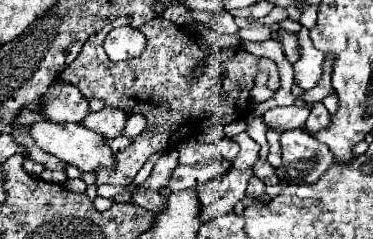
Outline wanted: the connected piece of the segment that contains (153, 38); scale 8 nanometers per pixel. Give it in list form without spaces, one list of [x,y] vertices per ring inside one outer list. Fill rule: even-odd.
[[[119,17],[113,23],[105,25],[101,31],[93,33],[85,41],[77,59],[59,75],[59,79],[63,79],[65,83],[79,87],[79,91],[85,93],[87,99],[97,97],[105,103],[105,107],[117,107],[127,115],[139,113],[147,119],[145,131],[139,133],[127,149],[115,155],[113,167],[95,169],[95,185],[131,185],[137,171],[153,153],[173,149],[177,141],[185,141],[189,139],[189,135],[197,135],[207,127],[227,125],[233,119],[245,117],[239,115],[239,111],[249,107],[249,93],[259,71],[267,71],[269,89],[279,89],[279,71],[271,59],[255,57],[243,47],[223,47],[207,51],[203,45],[197,43],[197,37],[191,31],[181,29],[179,25],[163,17],[155,17],[155,21],[139,27],[139,31],[147,37],[147,47],[139,57],[113,63],[103,49],[103,41],[111,29],[127,26],[130,22],[129,17]],[[200,61],[206,63],[206,66],[200,75],[195,75],[194,68]]]

